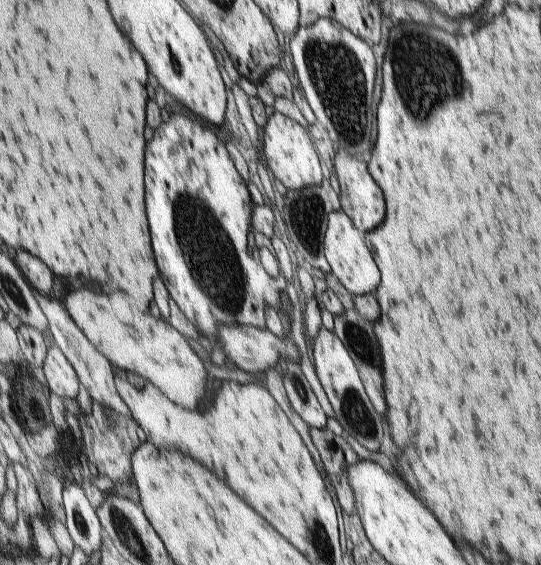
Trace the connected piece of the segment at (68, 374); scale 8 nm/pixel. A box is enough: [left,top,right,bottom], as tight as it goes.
[44,341,81,399]

